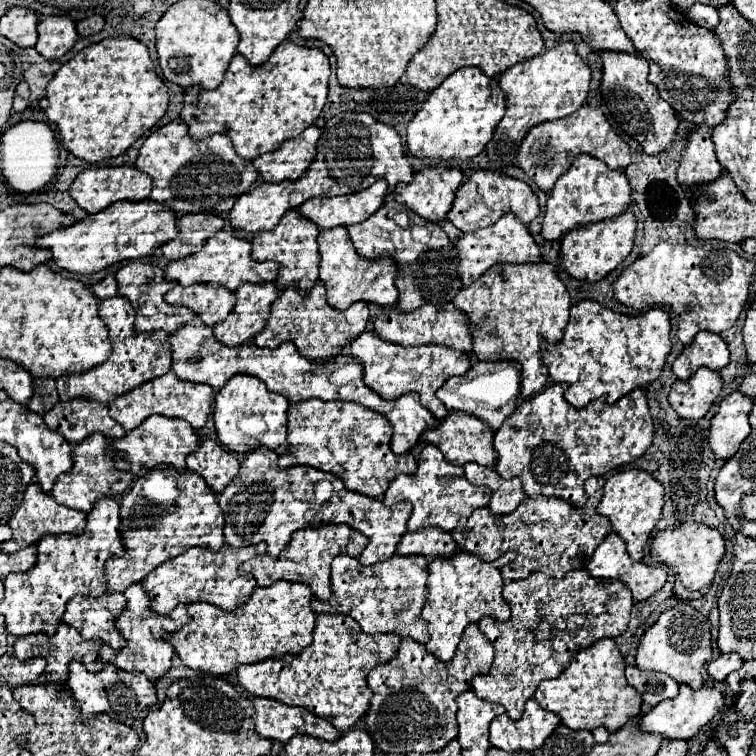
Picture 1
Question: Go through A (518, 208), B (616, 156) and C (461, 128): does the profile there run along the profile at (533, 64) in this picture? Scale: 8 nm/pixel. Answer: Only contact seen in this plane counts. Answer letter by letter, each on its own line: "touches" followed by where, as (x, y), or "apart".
A: touches (484, 168)
B: touches (538, 125)
C: touches (495, 127)

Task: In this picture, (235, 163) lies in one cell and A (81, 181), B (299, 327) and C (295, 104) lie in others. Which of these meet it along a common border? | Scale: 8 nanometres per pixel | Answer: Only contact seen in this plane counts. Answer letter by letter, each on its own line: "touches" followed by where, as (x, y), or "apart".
A: touches (148, 175)
B: apart
C: touches (214, 134)

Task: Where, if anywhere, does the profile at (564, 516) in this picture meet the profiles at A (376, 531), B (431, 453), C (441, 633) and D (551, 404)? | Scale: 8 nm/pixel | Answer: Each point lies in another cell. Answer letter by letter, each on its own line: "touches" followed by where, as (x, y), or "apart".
A: apart
B: touches (468, 516)
C: touches (492, 559)
D: touches (564, 498)

